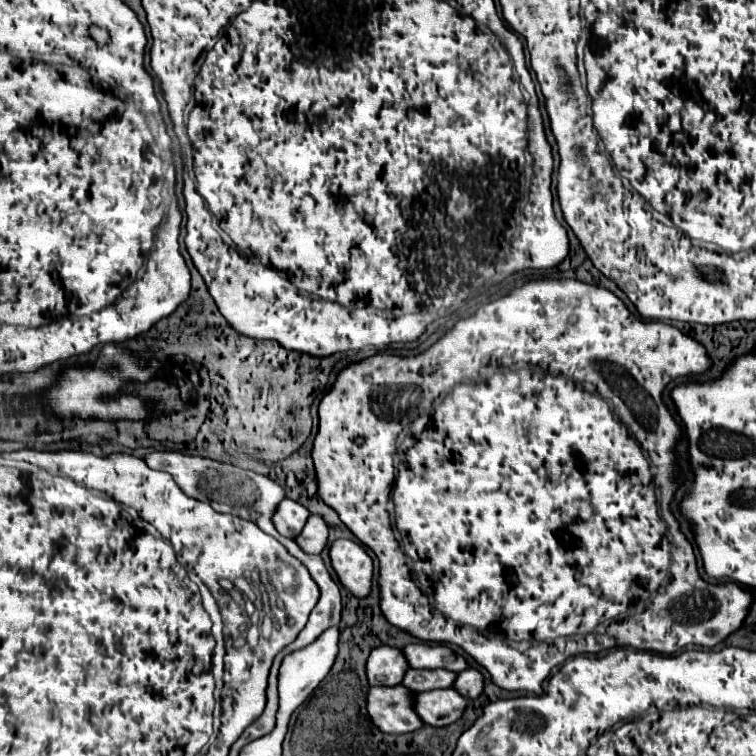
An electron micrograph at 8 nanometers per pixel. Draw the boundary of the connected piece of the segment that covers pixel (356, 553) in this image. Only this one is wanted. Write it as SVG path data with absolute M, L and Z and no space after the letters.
M335 540L329 548L329 558L339 582L353 596L365 598L373 578L373 560L365 548L353 540Z

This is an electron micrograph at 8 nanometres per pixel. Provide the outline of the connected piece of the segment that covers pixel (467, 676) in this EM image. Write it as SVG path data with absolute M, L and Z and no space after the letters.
M469 668L469 670L463 670L457 674L455 682L453 682L453 688L465 698L469 700L475 700L481 692L483 692L483 676L481 672Z

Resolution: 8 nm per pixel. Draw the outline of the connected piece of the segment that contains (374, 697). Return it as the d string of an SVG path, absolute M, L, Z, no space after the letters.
M375 686L367 694L367 716L385 734L405 734L423 726L411 710L411 690L405 686Z

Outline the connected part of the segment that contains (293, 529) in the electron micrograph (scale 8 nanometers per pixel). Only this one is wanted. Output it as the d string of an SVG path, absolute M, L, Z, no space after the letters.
M285 498L283 502L279 502L271 520L273 520L275 530L281 536L295 538L301 532L301 526L305 526L307 518L309 518L309 512L303 506L299 506L295 500Z

